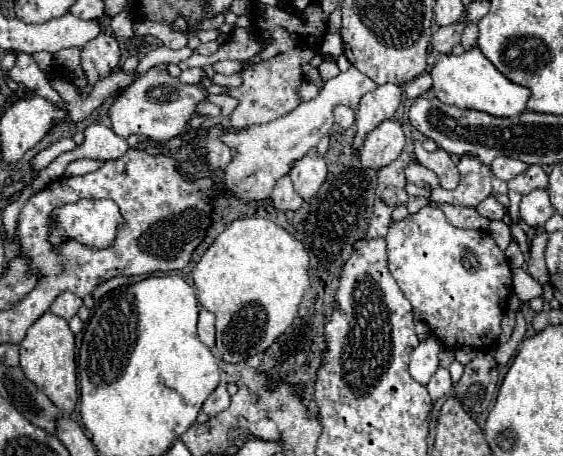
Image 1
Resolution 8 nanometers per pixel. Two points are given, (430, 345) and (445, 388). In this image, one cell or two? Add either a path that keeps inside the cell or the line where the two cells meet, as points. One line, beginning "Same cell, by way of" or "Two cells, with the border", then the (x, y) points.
Two cells, with the border (426, 385), (429, 383), (431, 376), (433, 376), (433, 374), (437, 371), (437, 368), (439, 367)

